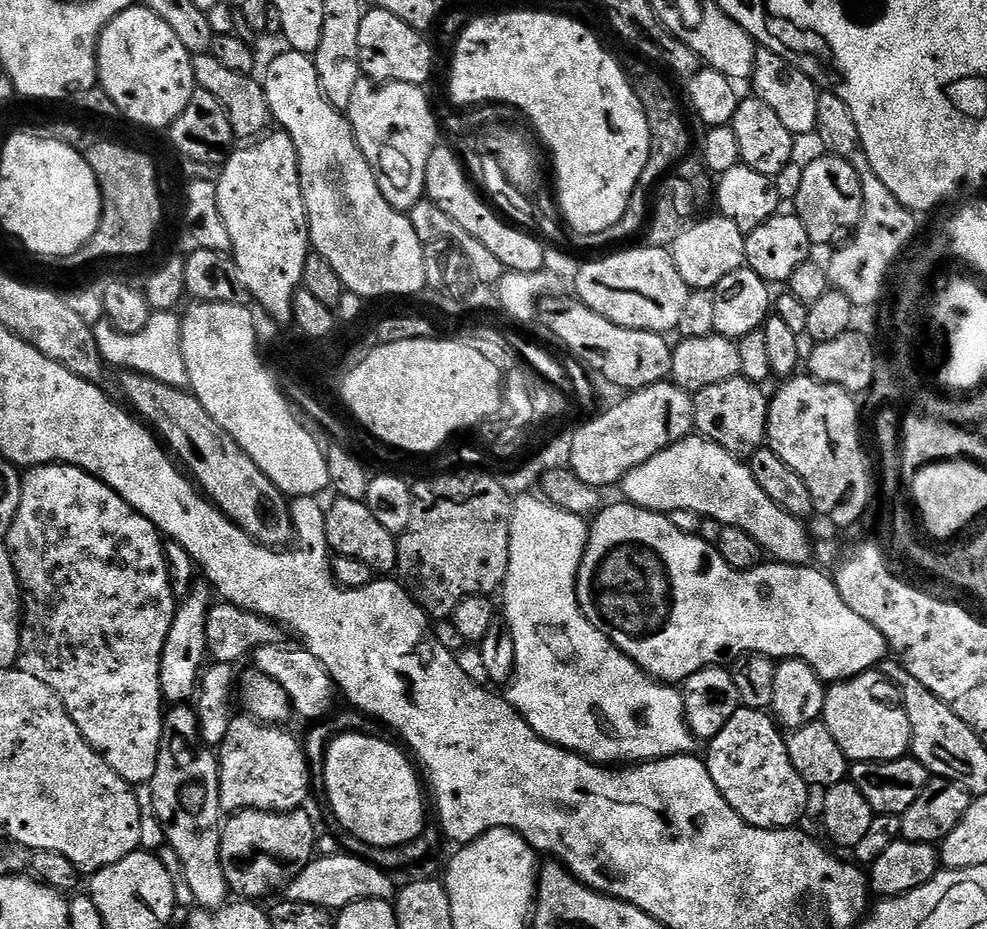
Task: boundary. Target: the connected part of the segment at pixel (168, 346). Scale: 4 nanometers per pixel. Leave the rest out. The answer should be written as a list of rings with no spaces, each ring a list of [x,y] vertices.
[[[153,311],[150,322],[146,322],[145,328],[138,330],[138,334],[122,334],[107,322],[97,323],[92,333],[98,350],[104,356],[105,365],[117,364],[117,369],[141,372],[158,382],[166,382],[166,386],[187,389],[186,358],[182,358],[181,317],[176,315],[175,311]]]

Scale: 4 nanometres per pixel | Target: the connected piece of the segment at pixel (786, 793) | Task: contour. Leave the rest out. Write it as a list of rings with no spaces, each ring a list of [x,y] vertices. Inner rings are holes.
[[[740,707],[707,745],[706,763],[714,786],[752,828],[796,828],[808,808],[808,783],[794,770],[785,737],[767,711]]]

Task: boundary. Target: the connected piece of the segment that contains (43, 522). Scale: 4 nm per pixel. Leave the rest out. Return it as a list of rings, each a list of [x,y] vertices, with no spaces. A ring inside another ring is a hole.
[[[41,464],[40,467],[29,468],[23,473],[18,514],[6,537],[6,547],[22,593],[18,667],[26,674],[34,674],[38,682],[46,682],[46,686],[50,686],[50,690],[54,690],[54,694],[62,698],[62,706],[66,706],[74,726],[78,726],[90,747],[104,759],[110,770],[114,770],[114,774],[118,774],[127,784],[133,786],[148,786],[152,783],[154,770],[158,766],[166,715],[165,709],[160,709],[160,663],[166,638],[170,634],[170,626],[174,622],[178,600],[172,590],[168,563],[164,557],[164,545],[162,533],[138,510],[131,508],[113,488],[103,484],[97,476],[91,476],[88,472],[75,468],[73,464]]]

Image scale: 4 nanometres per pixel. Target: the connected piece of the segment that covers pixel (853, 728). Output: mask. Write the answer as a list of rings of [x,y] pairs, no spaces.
[[[880,670],[833,683],[824,693],[822,719],[826,730],[830,730],[834,742],[838,742],[839,749],[850,762],[903,760],[912,751],[910,718],[900,699],[900,689],[895,683],[892,685]]]

